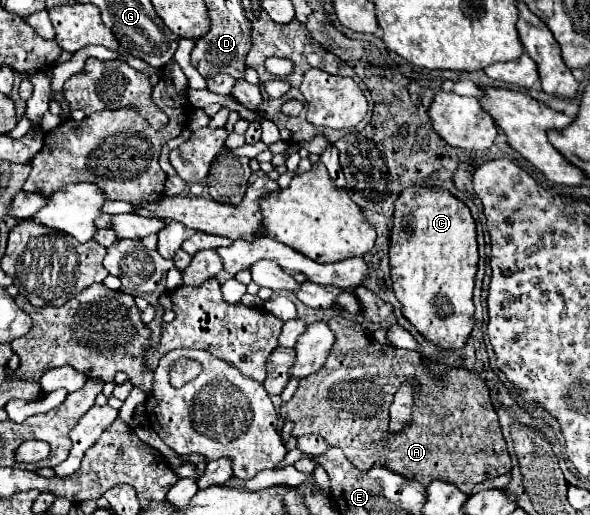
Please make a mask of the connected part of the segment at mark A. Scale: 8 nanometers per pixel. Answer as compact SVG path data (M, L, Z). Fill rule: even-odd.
M337 315L329 319L327 325L337 337L333 351L329 353L321 371L301 379L293 399L287 403L281 403L281 409L279 409L283 419L295 423L295 429L293 429L295 437L309 435L309 433L321 435L329 445L343 449L347 459L361 471L371 469L373 463L383 463L391 471L407 479L417 479L425 487L431 481L439 479L439 481L455 483L463 493L471 493L475 485L511 471L511 455L501 435L501 425L491 405L489 389L473 371L467 371L463 367L449 367L445 371L445 377L435 377L429 369L429 363L419 353L409 349L399 349L393 345L381 345L365 337L361 323L349 317ZM421 373L427 373L427 377L421 379L419 377ZM415 377L421 381L421 397L415 403L417 407L413 409L413 421L403 431L389 435L387 413L393 403L395 389L399 389L403 381L415 379Z

